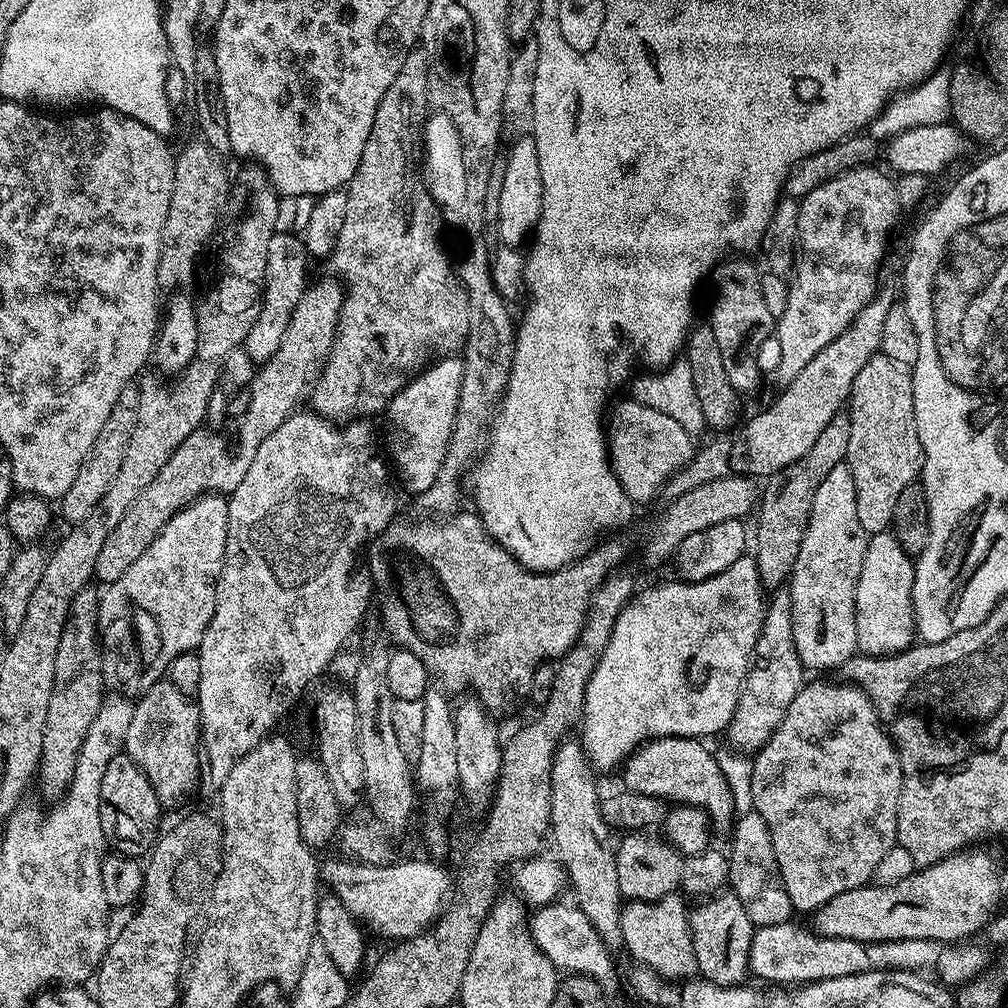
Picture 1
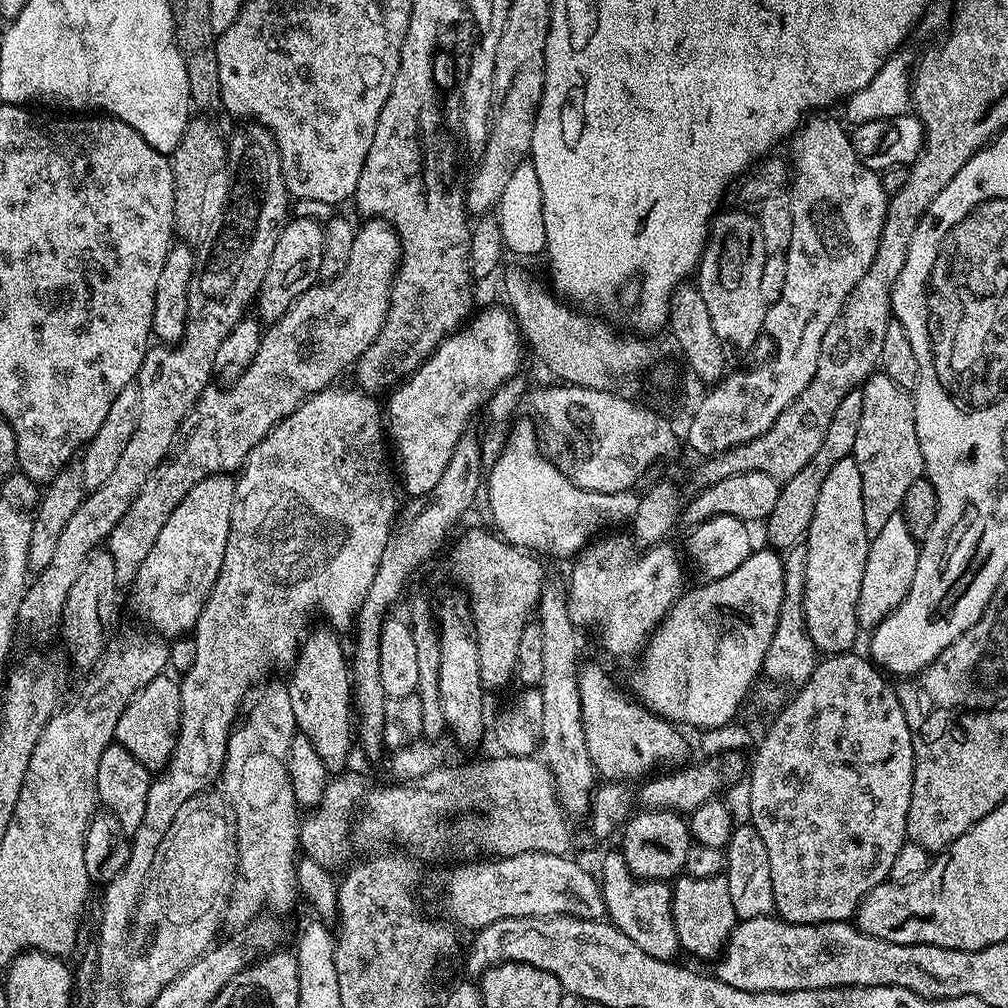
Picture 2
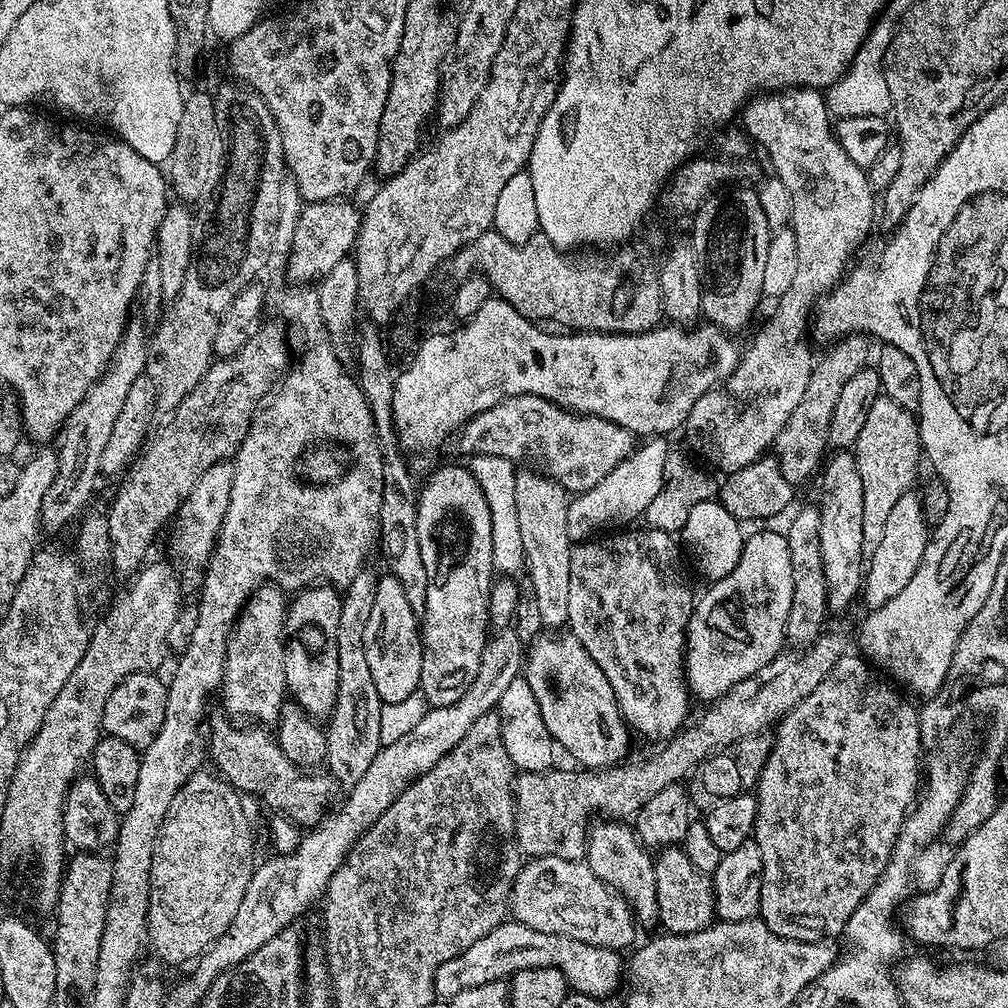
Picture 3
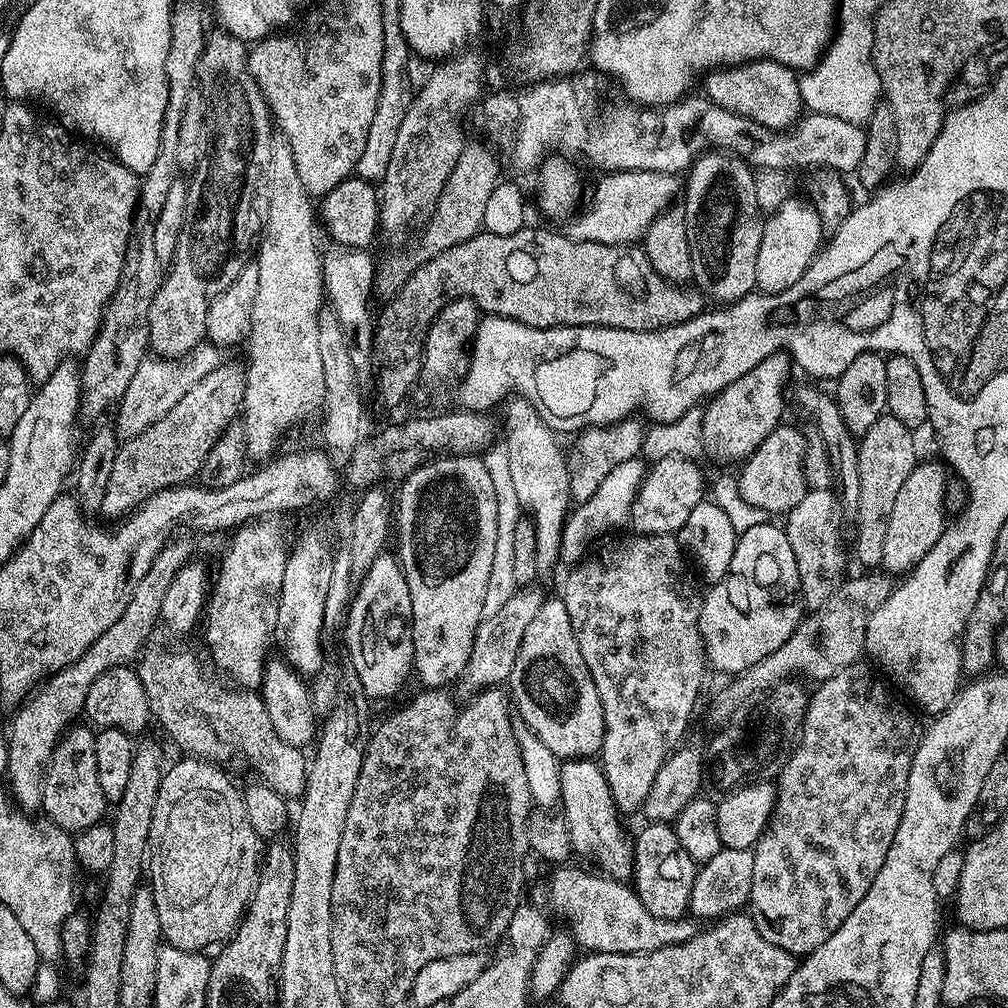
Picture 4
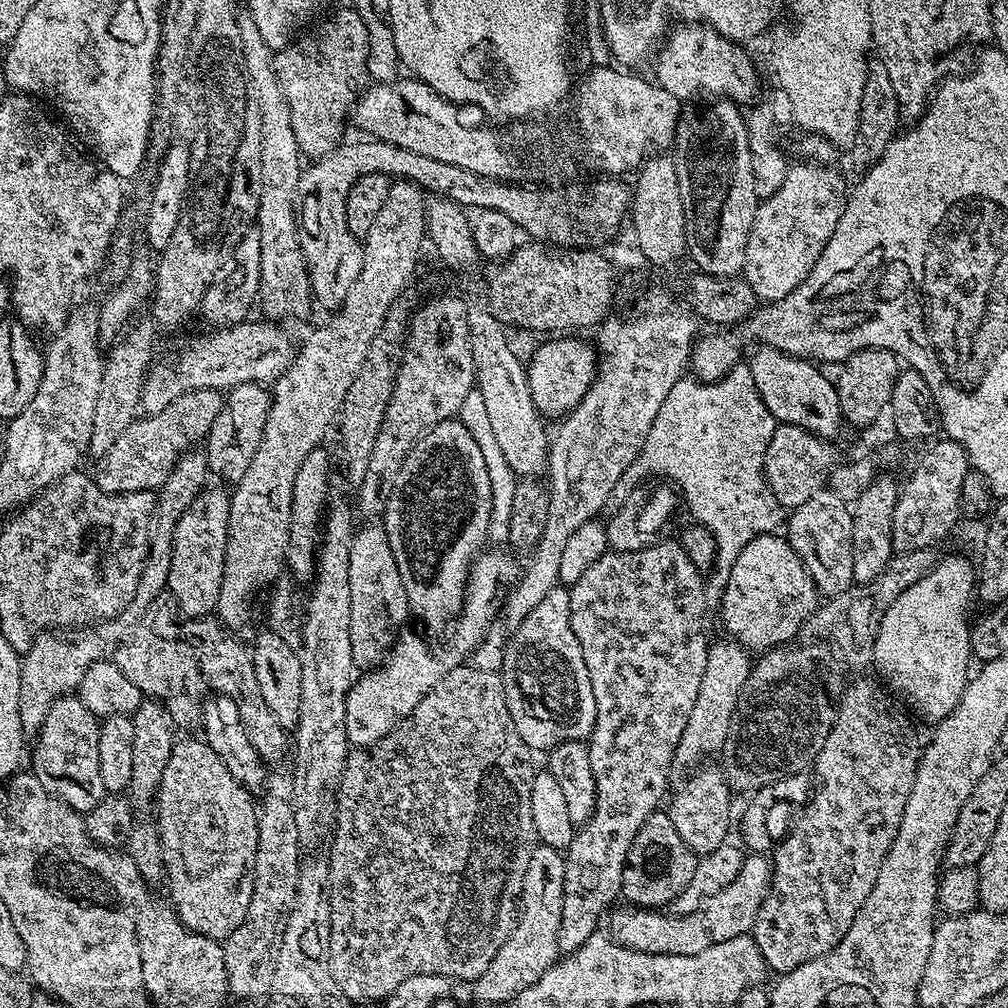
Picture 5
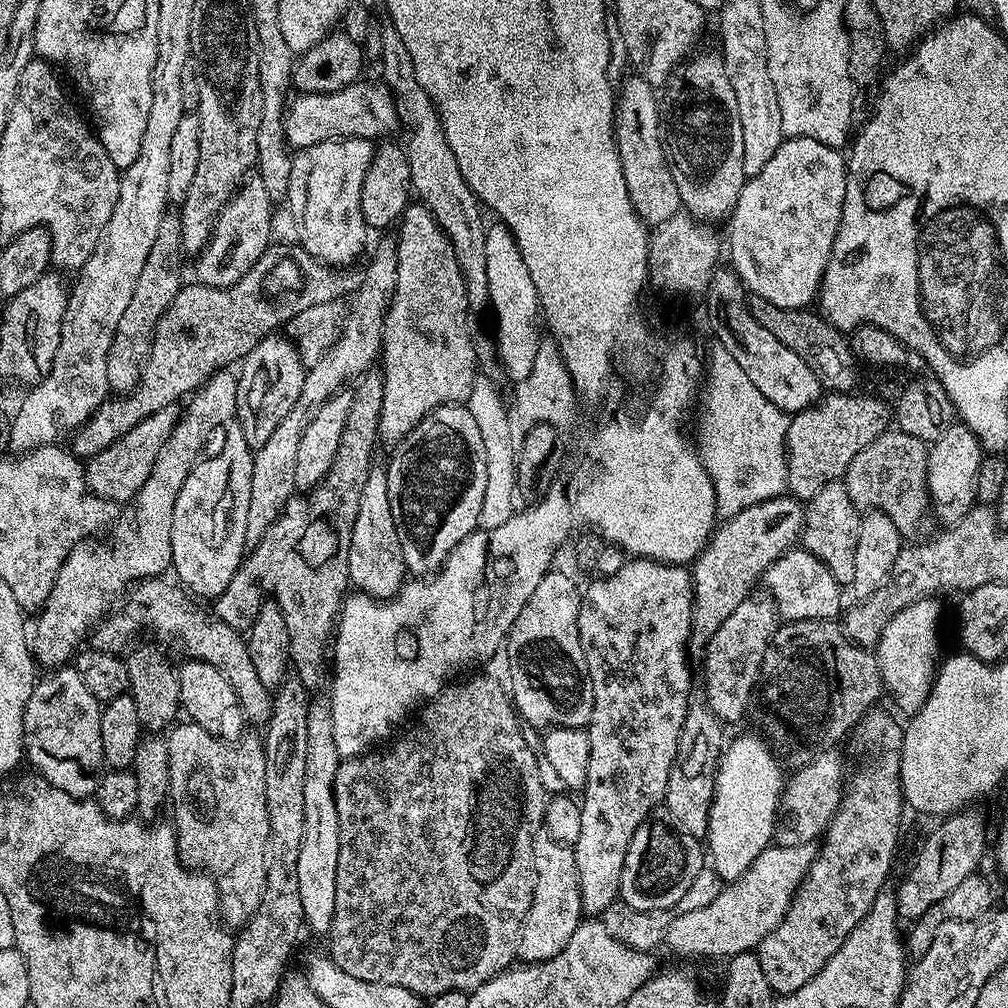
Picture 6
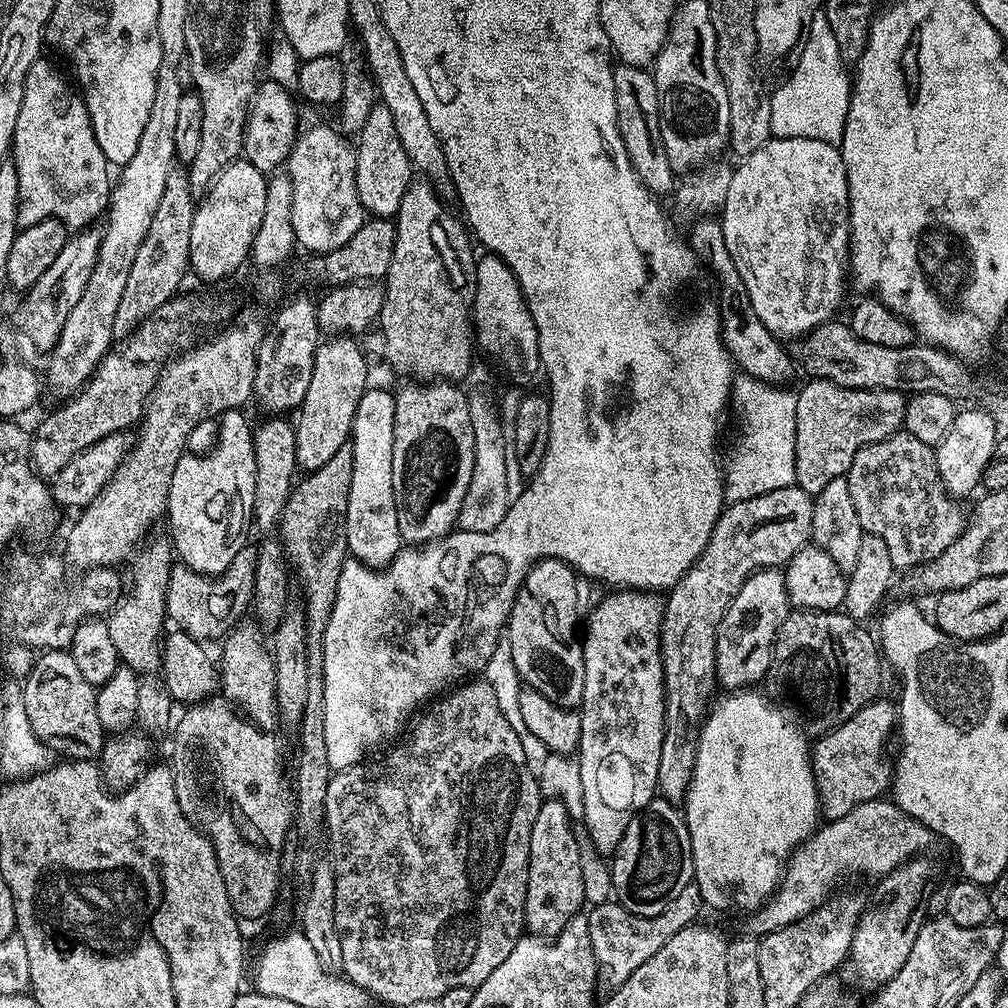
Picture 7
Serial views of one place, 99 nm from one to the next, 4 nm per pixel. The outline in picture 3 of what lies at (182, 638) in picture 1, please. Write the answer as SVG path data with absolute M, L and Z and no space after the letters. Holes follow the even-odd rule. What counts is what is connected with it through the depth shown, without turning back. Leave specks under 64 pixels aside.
M223 460L210 466L210 470L206 470L206 474L198 478L194 490L190 490L186 502L182 502L179 513L171 525L172 541L169 542L168 548L172 551L171 559L178 565L180 583L185 589L199 589L204 579L204 570L208 567L212 552L216 548L216 541L220 539L220 527L230 506L230 490L233 486L232 460Z

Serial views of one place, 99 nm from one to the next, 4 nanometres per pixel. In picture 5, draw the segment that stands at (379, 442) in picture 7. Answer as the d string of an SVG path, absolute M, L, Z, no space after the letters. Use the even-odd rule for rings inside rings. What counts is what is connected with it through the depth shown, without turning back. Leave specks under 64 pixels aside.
M380 526L363 528L353 535L350 546L350 642L357 665L371 670L387 657L410 613L388 535Z

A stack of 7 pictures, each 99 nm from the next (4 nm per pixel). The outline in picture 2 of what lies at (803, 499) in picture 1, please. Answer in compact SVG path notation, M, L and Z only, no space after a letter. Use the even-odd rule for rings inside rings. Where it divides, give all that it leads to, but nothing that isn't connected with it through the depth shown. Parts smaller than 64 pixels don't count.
M854 390L842 398L838 410L834 410L834 418L830 418L830 427L826 430L826 438L822 438L822 446L818 446L814 458L794 474L794 478L783 481L780 486L778 500L774 502L774 510L770 510L766 527L768 527L767 543L776 550L795 548L808 535L810 518L814 518L814 506L818 502L818 490L822 490L822 482L834 462L842 462L842 458L851 456L854 450L854 438L858 436L858 422L862 418L862 394Z

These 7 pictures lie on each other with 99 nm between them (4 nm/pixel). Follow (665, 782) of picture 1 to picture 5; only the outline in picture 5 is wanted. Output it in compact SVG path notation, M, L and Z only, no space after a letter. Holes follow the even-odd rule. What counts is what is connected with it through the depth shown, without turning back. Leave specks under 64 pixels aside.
M557 586L550 590L550 594L546 594L546 598L542 598L542 602L538 602L538 606L534 606L534 610L530 610L530 614L526 614L526 618L522 618L522 622L515 625L514 631L510 639L507 641L507 647L504 649L502 675L504 678L504 693L506 694L506 706L510 710L510 718L514 718L514 726L518 730L518 734L522 734L522 742L526 742L526 746L533 750L551 750L557 748L562 742L567 740L587 741L594 730L594 722L596 721L596 703L594 702L594 690L590 686L590 678L586 670L586 658L582 658L582 646L578 642L578 638L574 638L574 630L570 626L570 591L567 587Z

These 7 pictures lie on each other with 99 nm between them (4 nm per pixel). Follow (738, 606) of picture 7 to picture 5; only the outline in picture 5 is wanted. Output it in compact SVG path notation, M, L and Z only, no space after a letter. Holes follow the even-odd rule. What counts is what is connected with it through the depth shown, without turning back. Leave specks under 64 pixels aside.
M723 638L709 643L706 654L706 670L702 670L702 686L698 686L698 698L694 698L694 710L690 710L690 718L686 718L686 730L682 730L682 738L678 742L678 750L674 750L673 769L678 773L691 773L701 767L711 752L719 753L724 747L726 738L732 732L736 718L738 698L742 694L742 686L746 686L749 676L754 671L754 660L749 649L737 640Z

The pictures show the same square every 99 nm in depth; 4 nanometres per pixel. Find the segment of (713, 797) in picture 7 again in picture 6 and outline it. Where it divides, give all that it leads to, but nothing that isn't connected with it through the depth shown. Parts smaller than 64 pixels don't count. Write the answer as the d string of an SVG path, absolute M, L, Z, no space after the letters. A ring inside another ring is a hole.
M759 735L740 736L725 747L716 765L716 789L706 837L711 867L721 881L738 879L750 862L773 843L785 783L786 772L781 761Z

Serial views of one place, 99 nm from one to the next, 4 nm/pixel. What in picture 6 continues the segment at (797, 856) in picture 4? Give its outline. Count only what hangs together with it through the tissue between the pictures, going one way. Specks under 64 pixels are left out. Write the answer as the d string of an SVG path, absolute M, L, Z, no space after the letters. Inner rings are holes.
M880 706L865 713L850 733L856 744L868 744L868 761L849 775L840 808L825 829L812 865L790 902L782 922L766 934L758 955L762 974L777 997L806 986L846 942L850 930L866 918L874 898L885 891L892 859L900 844L900 815L906 812L900 785L900 747L904 728Z

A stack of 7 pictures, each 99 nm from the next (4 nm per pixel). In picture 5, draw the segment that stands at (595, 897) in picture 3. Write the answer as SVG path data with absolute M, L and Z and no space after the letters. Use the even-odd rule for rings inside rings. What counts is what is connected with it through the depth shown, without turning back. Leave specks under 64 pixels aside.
M748 854L744 857L744 865L738 872L738 878L730 882L726 890L718 890L718 894L707 900L704 907L694 910L694 914L667 916L667 911L664 910L635 906L617 907L611 913L613 916L610 932L620 944L642 950L646 954L698 954L710 946L718 946L718 942L749 935L752 927L756 925L758 910L768 897L771 886L772 865L769 857Z

